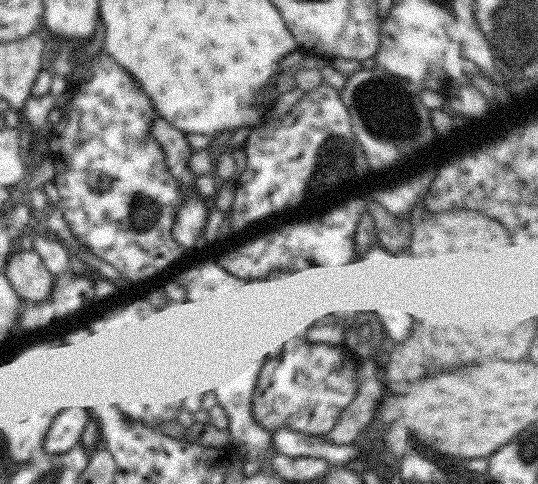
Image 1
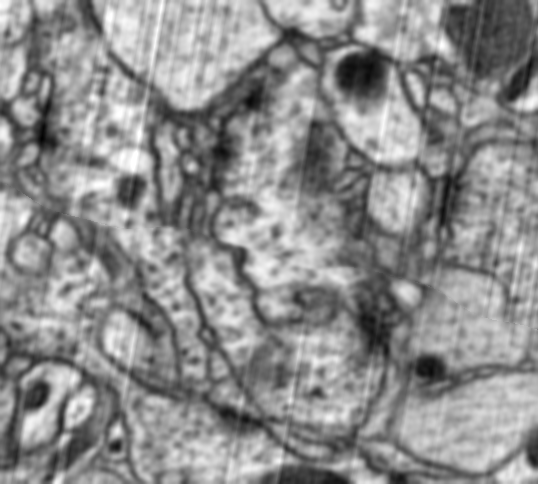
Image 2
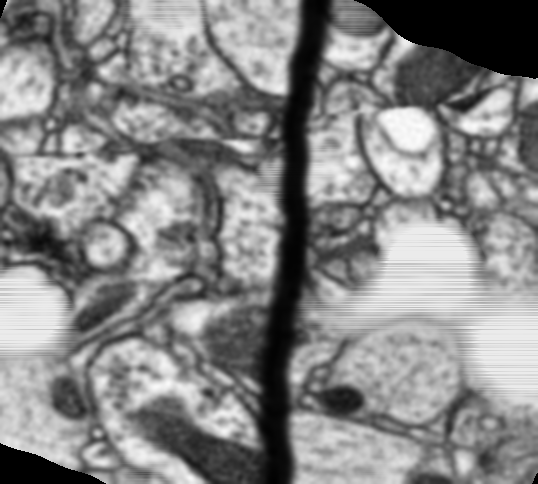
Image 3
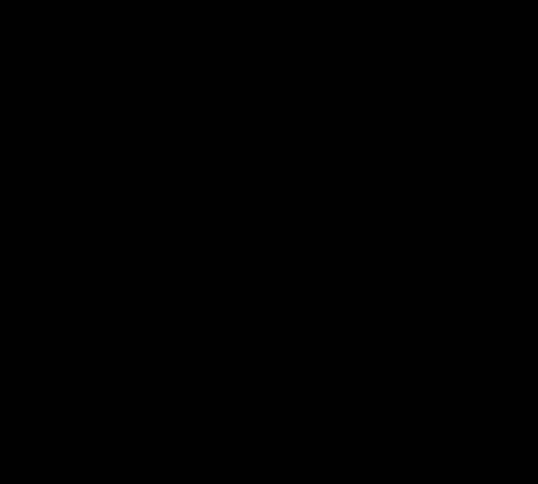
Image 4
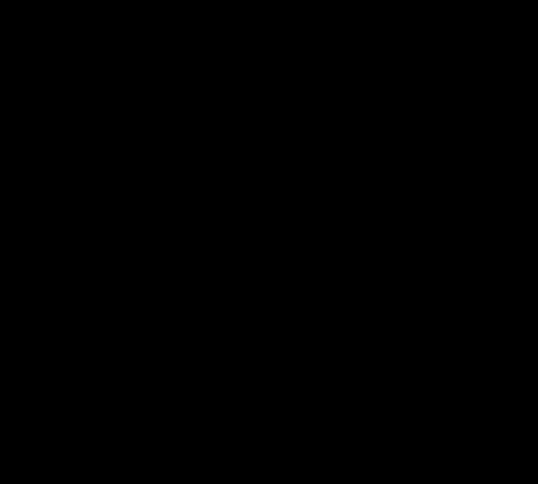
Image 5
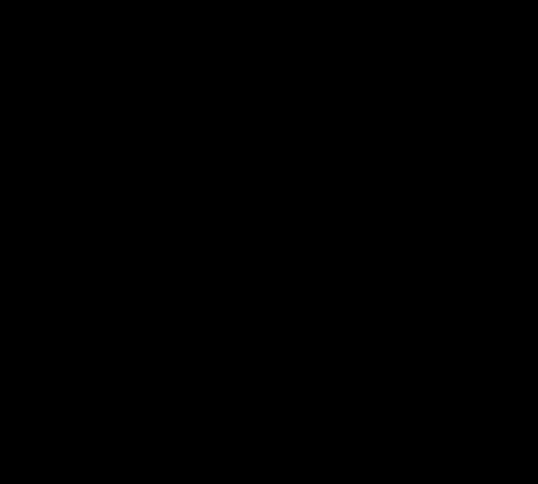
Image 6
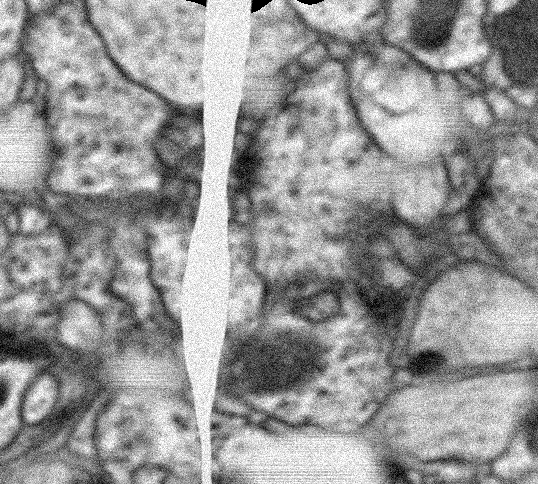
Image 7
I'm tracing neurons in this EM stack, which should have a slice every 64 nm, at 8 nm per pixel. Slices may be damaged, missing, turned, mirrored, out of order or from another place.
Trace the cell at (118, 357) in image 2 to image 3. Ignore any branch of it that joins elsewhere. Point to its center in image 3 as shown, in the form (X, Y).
(105, 246)

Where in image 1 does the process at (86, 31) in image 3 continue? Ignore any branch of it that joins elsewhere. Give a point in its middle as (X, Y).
(10, 69)

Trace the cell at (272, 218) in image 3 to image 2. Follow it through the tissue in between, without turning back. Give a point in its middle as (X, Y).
(239, 331)

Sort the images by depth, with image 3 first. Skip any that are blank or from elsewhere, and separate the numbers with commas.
3, 7, 2, 1

